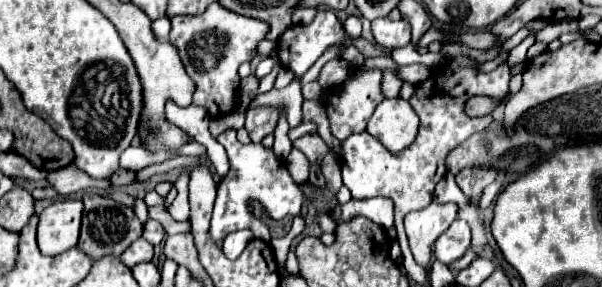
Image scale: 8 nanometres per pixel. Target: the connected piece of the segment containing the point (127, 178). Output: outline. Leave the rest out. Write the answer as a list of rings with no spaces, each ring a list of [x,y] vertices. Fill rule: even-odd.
[[[116,170],[116,174],[112,174],[110,178],[110,184],[112,186],[126,186],[126,184],[132,184],[134,182],[134,172],[130,170]]]

